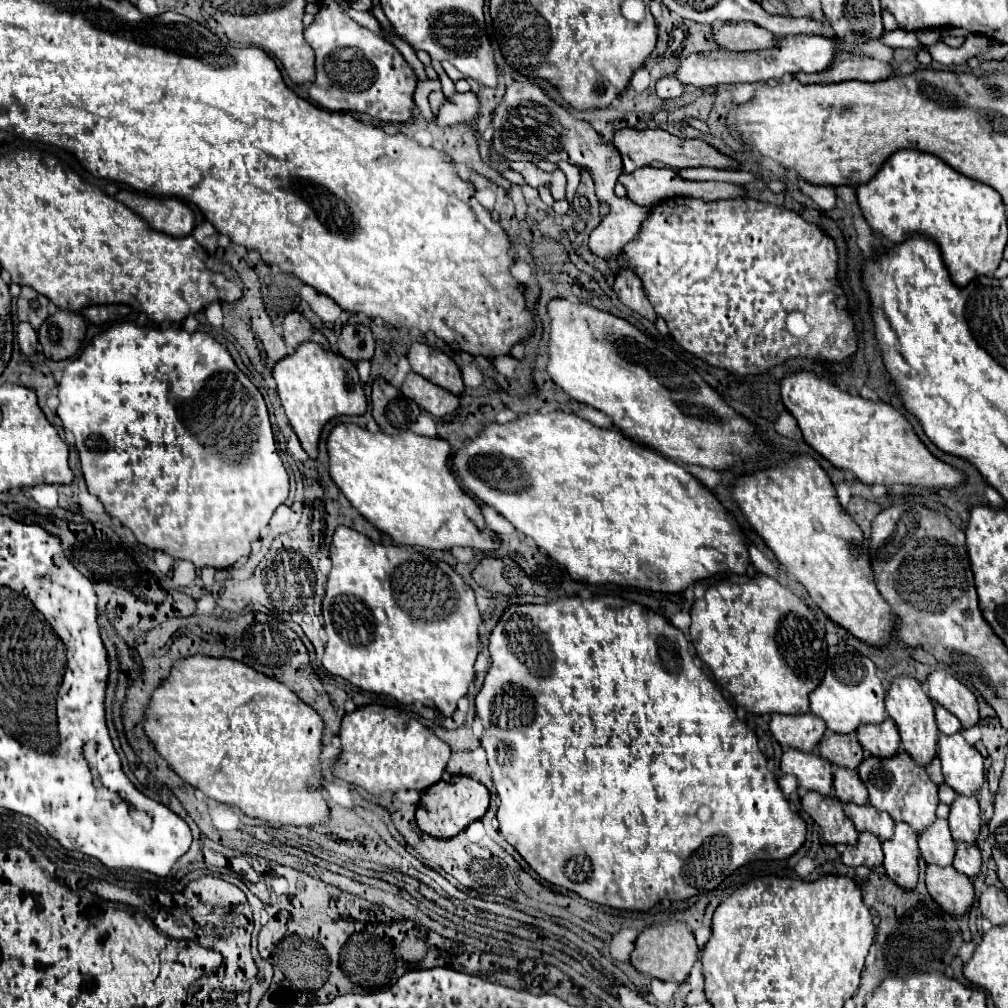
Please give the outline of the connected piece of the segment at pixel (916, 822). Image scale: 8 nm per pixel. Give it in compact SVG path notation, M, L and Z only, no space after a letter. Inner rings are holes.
M898 751L888 759L870 755L860 763L858 775L870 793L870 803L880 811L888 811L894 821L904 821L916 833L922 833L936 819L938 787L930 781L926 769L922 769L906 751Z

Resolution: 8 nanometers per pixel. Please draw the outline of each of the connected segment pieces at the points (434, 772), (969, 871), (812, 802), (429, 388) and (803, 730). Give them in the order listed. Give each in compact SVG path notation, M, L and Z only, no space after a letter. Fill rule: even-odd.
M366 705L366 707L358 707L354 713L346 713L342 719L340 743L342 743L342 753L340 753L340 761L334 767L334 775L366 789L370 795L396 793L400 789L424 791L440 781L446 763L450 759L450 747L442 739L438 739L430 729L426 729L418 719L384 705Z
M958 841L958 843L956 843L956 857L954 857L954 863L952 863L952 865L954 865L960 873L964 873L964 875L968 875L968 877L978 875L980 865L982 865L978 847Z
M806 791L802 795L802 807L820 825L826 843L830 845L856 843L858 831L854 823L844 815L844 809L838 797Z
M410 373L402 385L404 397L416 401L422 409L432 413L434 417L444 417L460 407L460 395L450 393L444 387L438 387L424 379L422 375Z
M772 713L770 731L783 751L792 748L800 749L804 753L812 753L820 743L826 731L826 725L814 713L804 713L804 715Z

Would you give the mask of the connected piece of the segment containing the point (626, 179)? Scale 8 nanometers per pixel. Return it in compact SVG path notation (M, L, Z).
M644 167L638 169L636 173L622 173L618 177L618 183L626 187L628 199L632 199L638 205L644 207L654 207L658 203L662 203L664 199L670 197L694 197L694 199L702 199L702 201L716 201L716 199L732 199L732 197L742 197L744 191L734 185L734 183L720 183L720 181L686 181L682 179L674 169L654 169L654 167Z

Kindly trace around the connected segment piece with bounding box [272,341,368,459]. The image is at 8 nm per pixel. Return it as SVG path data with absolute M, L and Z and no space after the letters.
M300 343L294 353L282 357L274 369L272 377L278 385L278 395L286 417L298 435L304 451L316 459L318 455L318 437L326 421L336 415L362 415L368 407L358 371L354 361L348 361L340 353L326 351L318 343Z

